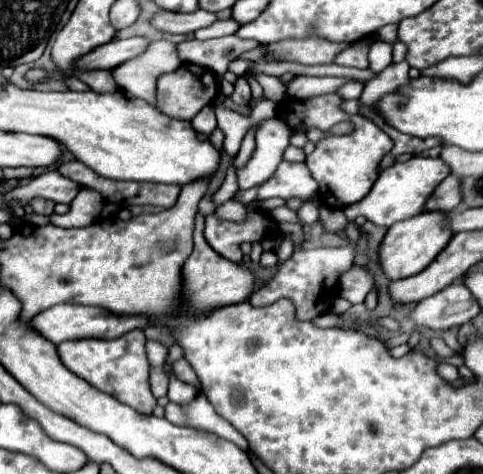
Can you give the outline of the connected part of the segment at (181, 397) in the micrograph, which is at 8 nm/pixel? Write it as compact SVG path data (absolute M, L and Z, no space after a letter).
M171 372L171 382L169 382L169 392L167 398L179 406L185 406L189 402L193 402L197 398L197 388L193 384L185 384L181 382L173 372Z

